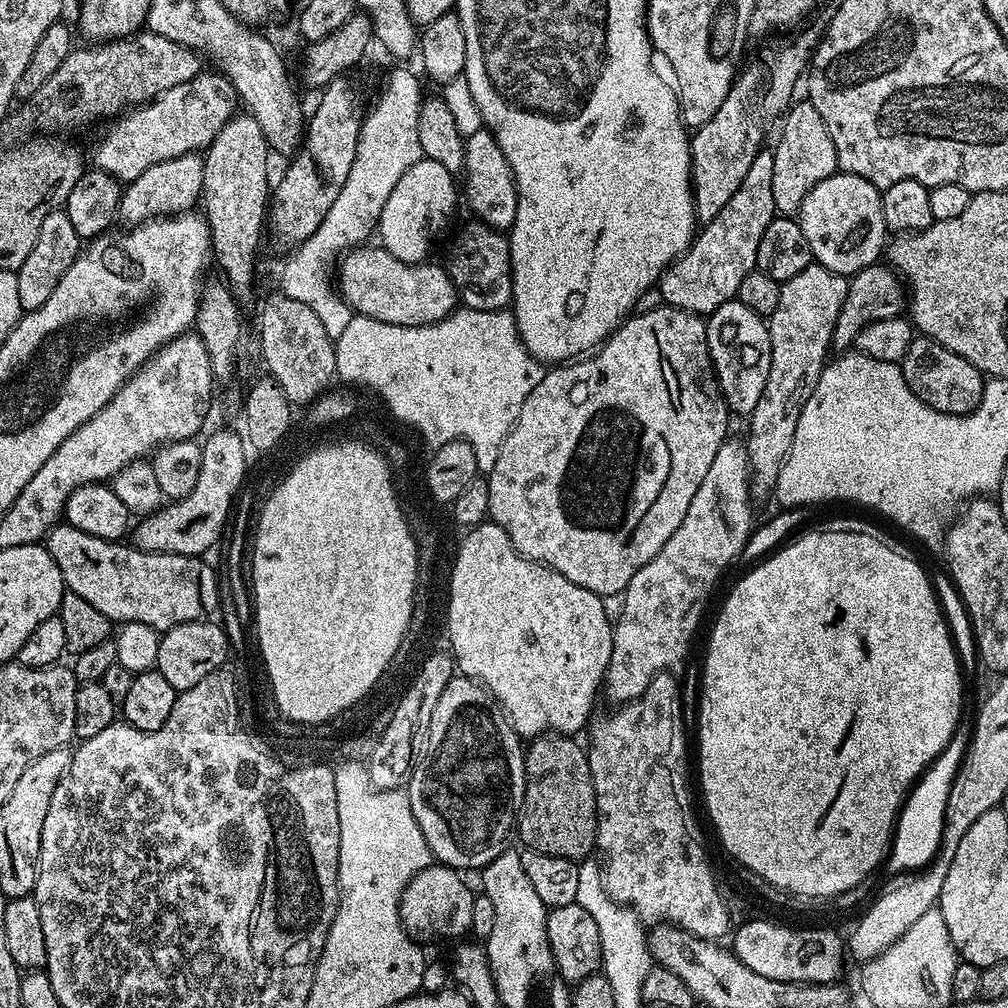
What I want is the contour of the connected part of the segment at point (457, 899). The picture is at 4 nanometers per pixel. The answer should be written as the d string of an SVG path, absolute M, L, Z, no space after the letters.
M436 862L410 881L400 899L400 921L408 937L421 945L429 946L435 940L455 941L471 933L470 918L474 915L476 896L460 876L463 875L457 869L446 868Z

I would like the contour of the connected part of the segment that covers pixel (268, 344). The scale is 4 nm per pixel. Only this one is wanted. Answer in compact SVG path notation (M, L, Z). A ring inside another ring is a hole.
M275 292L264 304L260 314L260 352L267 366L269 376L279 384L279 388L294 406L306 406L322 396L328 384L336 376L336 350L317 314L312 308L294 300L281 292Z

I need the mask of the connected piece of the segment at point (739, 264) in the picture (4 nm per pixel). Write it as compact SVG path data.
M761 150L754 162L750 162L750 170L746 170L742 186L738 186L734 198L722 206L718 218L703 225L688 249L661 274L658 286L667 307L711 314L726 301L737 299L742 278L755 269L758 242L762 242L766 226L770 226L770 222L778 215L774 206L774 194L771 192L773 175L772 153Z

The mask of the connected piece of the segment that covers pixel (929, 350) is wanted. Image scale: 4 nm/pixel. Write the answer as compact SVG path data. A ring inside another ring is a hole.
M913 335L899 365L906 378L906 386L910 386L910 390L914 390L914 394L918 394L918 398L922 398L926 406L942 414L964 416L976 409L984 393L984 373L966 362L966 358L954 354L954 350L946 350L946 346L934 342L928 336Z

